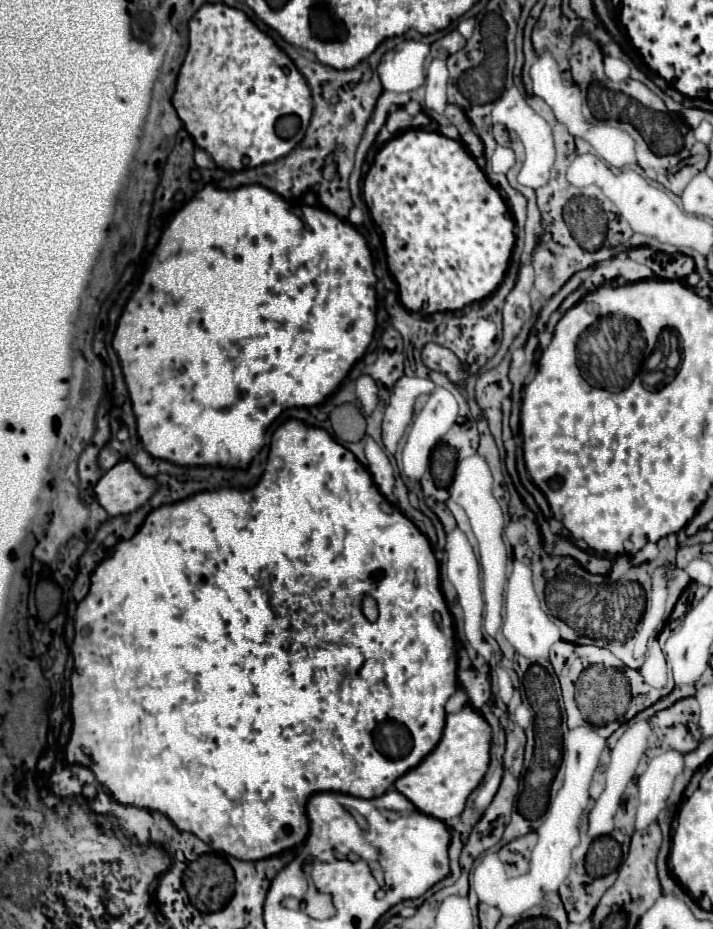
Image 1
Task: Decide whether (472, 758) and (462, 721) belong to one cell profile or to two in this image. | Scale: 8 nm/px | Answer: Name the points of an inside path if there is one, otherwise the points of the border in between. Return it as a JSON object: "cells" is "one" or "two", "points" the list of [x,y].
{"cells":"one","points":[[479,731]]}

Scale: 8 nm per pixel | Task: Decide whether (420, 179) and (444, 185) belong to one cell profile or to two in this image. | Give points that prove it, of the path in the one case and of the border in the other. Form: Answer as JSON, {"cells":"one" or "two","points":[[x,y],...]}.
{"cells":"one","points":[[427,173]]}

